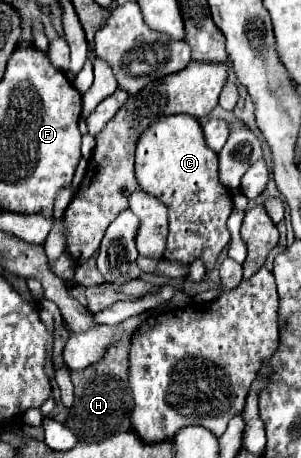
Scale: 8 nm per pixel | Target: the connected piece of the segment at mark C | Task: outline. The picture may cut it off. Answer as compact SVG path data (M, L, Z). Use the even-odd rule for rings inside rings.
M188 114L162 116L152 122L140 136L136 146L136 180L142 190L160 198L168 206L170 232L166 242L164 258L192 264L196 258L202 258L206 270L212 270L218 254L230 242L230 232L226 230L226 220L232 214L232 192L218 180L218 156L214 150L204 146L200 122Z

